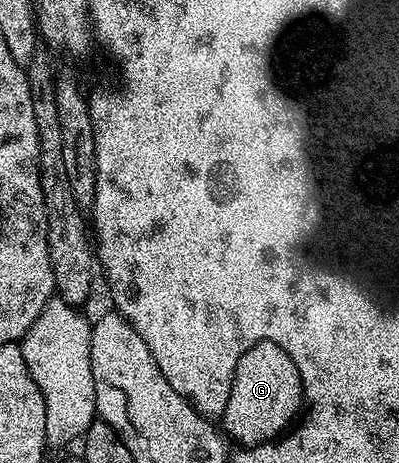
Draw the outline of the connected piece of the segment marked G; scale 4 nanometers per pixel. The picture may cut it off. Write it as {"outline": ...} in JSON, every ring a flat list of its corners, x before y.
{"outline":[[259,341,237,362,221,422,225,424,224,431,235,438,238,445,256,446,274,441,284,433,300,413,302,403,303,381,293,358,273,341]]}

